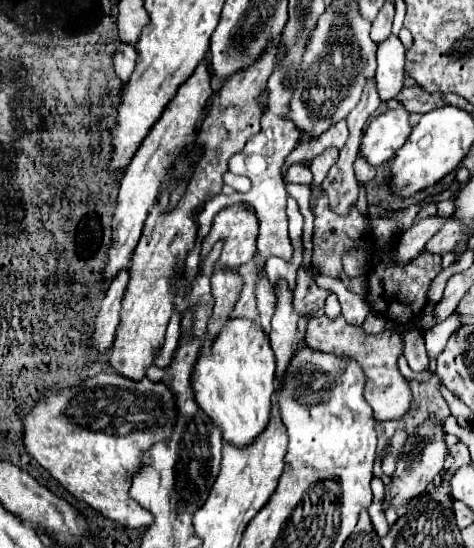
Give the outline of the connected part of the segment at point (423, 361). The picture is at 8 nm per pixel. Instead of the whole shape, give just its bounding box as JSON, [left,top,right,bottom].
[404,330,428,372]

